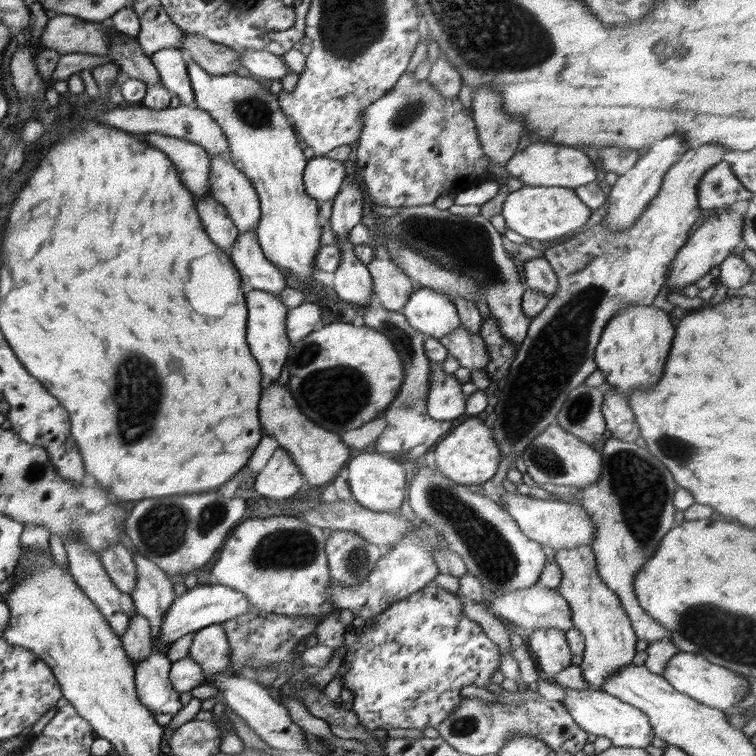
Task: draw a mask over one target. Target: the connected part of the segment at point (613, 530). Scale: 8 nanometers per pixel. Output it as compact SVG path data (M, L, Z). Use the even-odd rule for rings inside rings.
M607 437L602 448L600 481L580 490L581 500L578 502L584 510L588 511L588 515L596 523L596 539L591 545L591 549L597 562L598 574L604 584L610 590L614 590L614 594L618 596L618 600L620 600L620 604L622 604L638 639L645 639L650 643L658 642L658 640L670 640L670 631L648 615L639 605L636 593L634 593L634 578L640 572L640 568L650 561L650 558L653 558L660 540L672 528L672 516L676 510L673 498L679 486L676 486L670 472L648 452L647 448L640 448L635 442L621 442Z

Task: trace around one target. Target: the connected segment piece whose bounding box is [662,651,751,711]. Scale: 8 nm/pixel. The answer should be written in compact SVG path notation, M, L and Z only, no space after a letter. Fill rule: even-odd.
M679 651L676 656L672 656L662 676L678 692L688 694L690 698L721 711L738 705L740 700L751 692L747 678L716 663L708 662L703 656L694 653Z

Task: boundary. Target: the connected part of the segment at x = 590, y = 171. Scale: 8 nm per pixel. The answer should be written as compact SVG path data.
M532 140L525 149L516 151L505 164L506 170L524 185L561 186L570 189L578 188L596 181L596 167L584 151L574 146L552 146L550 142Z

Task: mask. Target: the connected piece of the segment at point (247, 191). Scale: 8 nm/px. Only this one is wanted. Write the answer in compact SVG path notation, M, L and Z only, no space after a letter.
M220 154L210 158L210 192L226 208L239 234L255 230L261 216L257 192L248 176Z

